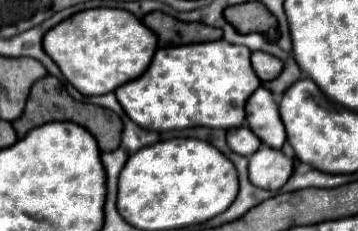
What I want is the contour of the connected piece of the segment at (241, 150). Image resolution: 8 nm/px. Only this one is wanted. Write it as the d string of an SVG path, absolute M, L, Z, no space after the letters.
M239 126L239 128L227 130L227 144L235 154L251 156L261 146L261 140L251 132L251 128Z

